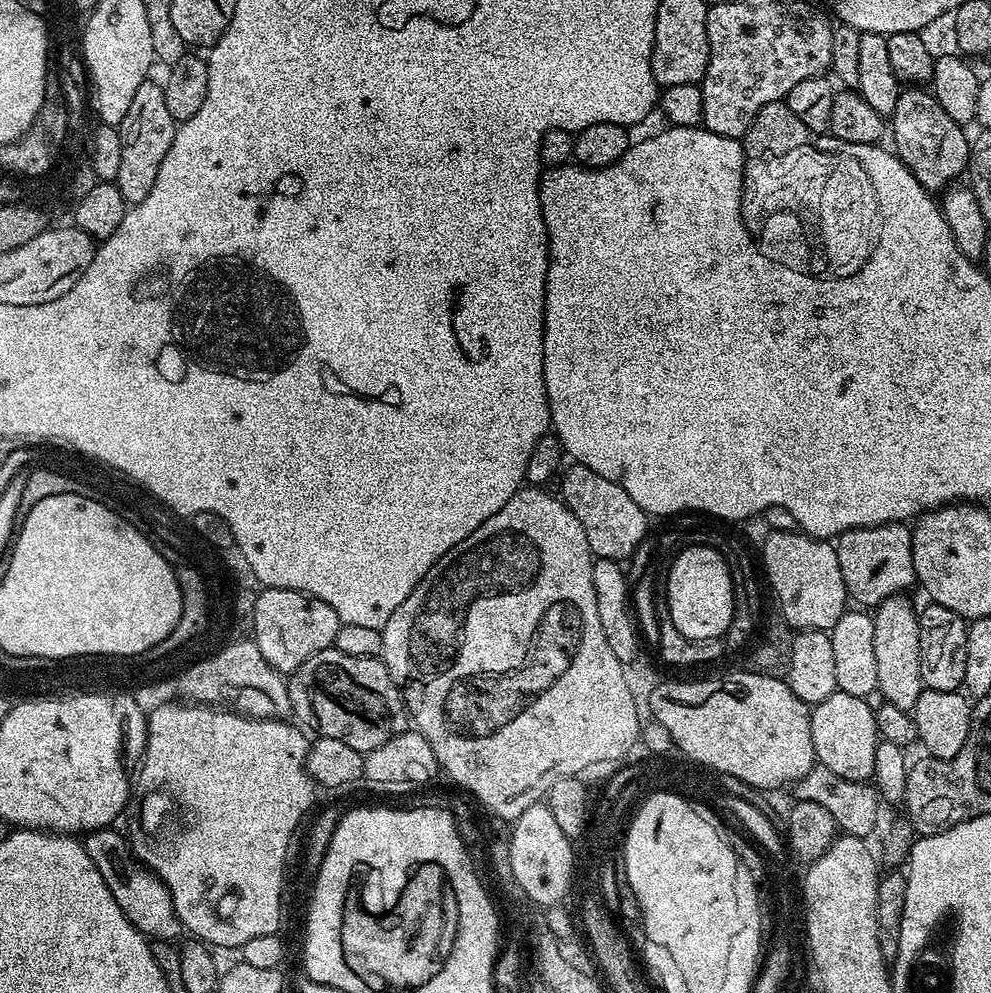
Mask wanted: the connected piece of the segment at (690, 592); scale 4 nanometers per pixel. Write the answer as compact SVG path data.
M702 544L681 547L667 565L667 597L673 625L697 639L713 636L721 639L728 628L729 617L735 610L735 590L732 569L723 553Z

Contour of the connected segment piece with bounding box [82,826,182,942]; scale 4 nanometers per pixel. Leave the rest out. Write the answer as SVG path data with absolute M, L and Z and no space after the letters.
M115 827L100 828L97 832L87 833L82 843L86 854L90 854L90 862L98 866L98 874L110 886L110 894L114 894L114 902L118 902L118 910L126 914L138 931L152 940L169 940L176 942L181 939L182 925L176 917L174 902L168 893L168 887L160 881L159 876L151 868L137 861L129 841L126 842L116 833Z

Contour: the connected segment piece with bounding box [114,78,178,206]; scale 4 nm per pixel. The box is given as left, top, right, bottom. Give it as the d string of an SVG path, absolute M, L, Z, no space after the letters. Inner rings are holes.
M146 79L142 86L138 86L134 102L130 102L130 110L126 110L126 118L118 125L122 138L122 162L114 182L124 203L129 206L142 202L142 198L150 194L154 178L158 178L158 166L162 166L162 158L166 158L166 150L170 150L170 142L174 142L178 127L178 121L172 117L164 101L163 87L154 80Z

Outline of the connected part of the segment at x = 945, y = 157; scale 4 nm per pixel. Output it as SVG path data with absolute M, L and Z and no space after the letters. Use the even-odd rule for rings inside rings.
M908 86L901 91L898 106L894 106L890 117L890 140L892 136L893 142L896 143L894 145L896 155L910 170L910 174L914 174L914 178L918 178L921 186L933 194L939 193L965 175L968 167L970 136L964 132L967 131L961 125L956 124L954 118L950 118L950 114L946 114L946 110L942 110L942 106L938 106L931 91L920 86Z

